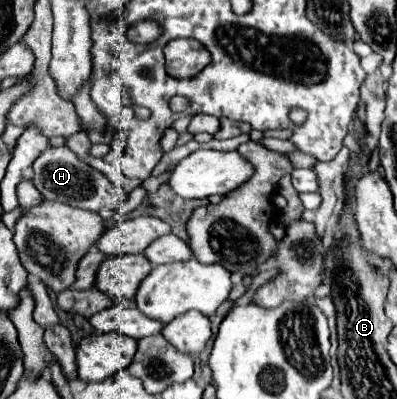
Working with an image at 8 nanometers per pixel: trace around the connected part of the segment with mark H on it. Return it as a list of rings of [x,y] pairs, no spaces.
[[[67,146],[43,150],[43,154],[33,162],[33,172],[35,172],[33,184],[45,198],[59,200],[59,202],[65,202],[65,204],[71,204],[77,208],[85,208],[85,210],[93,210],[93,212],[101,212],[105,208],[117,210],[129,196],[123,188],[113,184],[103,172],[99,172],[93,166],[89,166],[87,162],[83,162]]]

